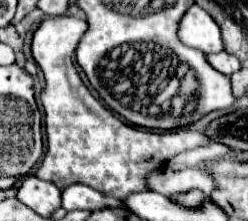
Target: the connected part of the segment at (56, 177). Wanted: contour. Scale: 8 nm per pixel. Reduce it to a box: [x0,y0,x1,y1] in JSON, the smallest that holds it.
[33,16,211,200]

